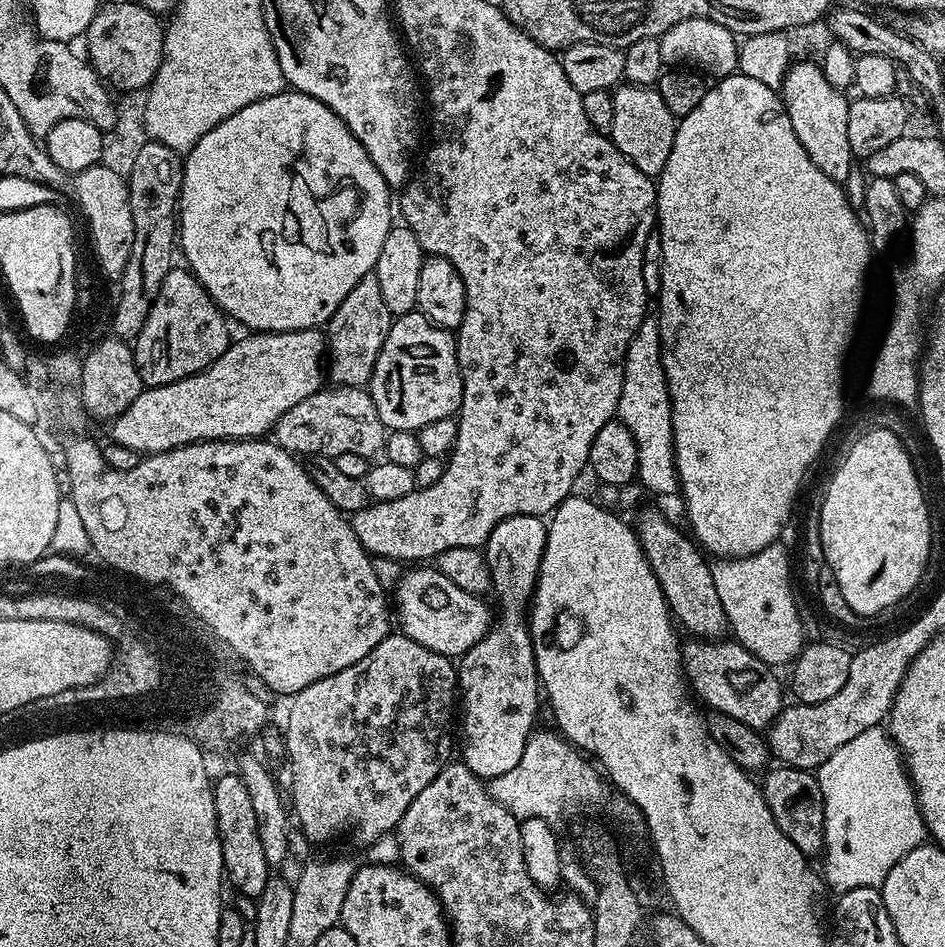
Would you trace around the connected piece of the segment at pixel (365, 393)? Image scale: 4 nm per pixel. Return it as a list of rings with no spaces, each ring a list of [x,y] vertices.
[[[324,386],[319,392],[310,394],[310,398],[302,398],[298,406],[290,406],[286,414],[278,418],[274,429],[275,443],[300,458],[309,456],[330,456],[340,454],[360,454],[367,458],[374,457],[375,452],[383,449],[386,429],[382,418],[378,418],[378,410],[372,401],[371,391],[364,388],[346,388],[343,386]]]

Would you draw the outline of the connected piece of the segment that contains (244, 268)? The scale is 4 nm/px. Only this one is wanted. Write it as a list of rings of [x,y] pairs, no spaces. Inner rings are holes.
[[[285,90],[274,94],[270,98],[262,98],[242,110],[238,114],[230,114],[210,134],[203,138],[190,149],[183,157],[184,177],[182,190],[178,201],[178,248],[188,261],[190,269],[196,280],[208,291],[210,299],[220,307],[225,317],[245,324],[245,329],[257,332],[293,332],[307,328],[320,328],[327,325],[332,319],[334,310],[342,306],[346,294],[362,282],[364,276],[375,269],[378,254],[382,251],[382,242],[386,242],[386,234],[394,226],[394,196],[384,180],[383,174],[374,166],[370,154],[354,138],[352,131],[318,98],[310,98],[304,92]]]

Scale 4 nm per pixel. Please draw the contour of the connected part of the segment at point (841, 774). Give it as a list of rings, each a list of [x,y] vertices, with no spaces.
[[[883,727],[871,728],[858,734],[858,738],[850,738],[846,746],[838,746],[838,750],[820,764],[815,778],[820,783],[824,800],[823,883],[827,887],[829,884],[836,894],[855,888],[880,888],[886,874],[894,870],[898,861],[926,840],[924,819],[916,804],[916,791],[912,789],[900,749]]]

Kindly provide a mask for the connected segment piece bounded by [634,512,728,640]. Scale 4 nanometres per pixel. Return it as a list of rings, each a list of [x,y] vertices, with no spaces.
[[[660,512],[642,513],[634,520],[634,527],[642,550],[650,562],[650,570],[654,570],[658,586],[662,586],[668,611],[678,621],[679,627],[702,640],[723,637],[728,628],[728,619],[722,610],[722,598],[718,598],[718,590],[714,586],[712,564],[704,561],[705,553],[695,539],[688,534],[683,536]]]

